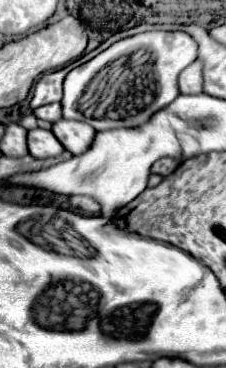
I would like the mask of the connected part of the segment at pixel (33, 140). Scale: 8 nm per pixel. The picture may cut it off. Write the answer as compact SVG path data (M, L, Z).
M33 128L27 134L27 144L29 144L29 152L35 158L55 158L59 156L65 148L61 146L61 142L55 138L55 134L51 130L43 130L43 128Z

